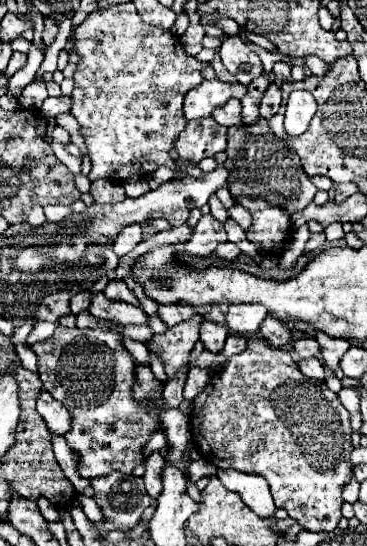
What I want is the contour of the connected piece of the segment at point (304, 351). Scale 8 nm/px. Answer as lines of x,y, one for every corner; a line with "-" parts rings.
307,336
307,338
301,338
295,342
295,352
301,356
301,358
311,358
311,356
321,356
321,346
319,342
313,338
313,336

